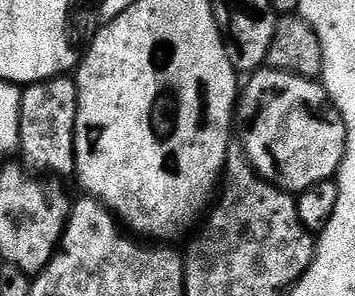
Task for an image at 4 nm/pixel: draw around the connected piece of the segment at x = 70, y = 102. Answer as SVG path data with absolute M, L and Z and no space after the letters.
M73 75L53 76L39 84L27 84L21 89L20 126L17 147L22 147L21 163L31 173L49 174L54 178L73 177L74 135L78 113L78 81Z

